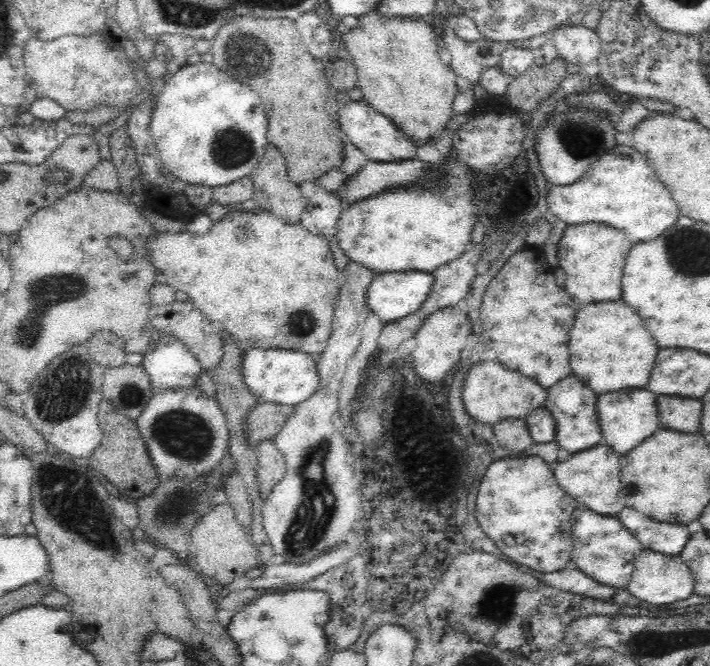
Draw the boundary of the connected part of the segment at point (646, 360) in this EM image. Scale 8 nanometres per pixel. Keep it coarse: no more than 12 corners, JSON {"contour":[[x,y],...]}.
{"contour":[[622,299],[581,306],[572,374],[646,388],[658,346]]}

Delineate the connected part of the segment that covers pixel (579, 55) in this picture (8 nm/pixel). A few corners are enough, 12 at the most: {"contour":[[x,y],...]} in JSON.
{"contour":[[564,24],[552,43],[566,63],[598,64],[601,42],[594,30]]}

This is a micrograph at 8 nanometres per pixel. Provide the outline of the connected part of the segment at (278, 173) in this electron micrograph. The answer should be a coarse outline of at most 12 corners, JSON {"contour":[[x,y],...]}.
{"contour":[[268,144],[249,174],[253,199],[284,222],[300,221],[307,198],[282,152]]}

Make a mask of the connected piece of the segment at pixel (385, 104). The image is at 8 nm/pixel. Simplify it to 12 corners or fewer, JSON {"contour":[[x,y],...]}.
{"contour":[[424,18],[343,28],[363,99],[417,146],[459,92]]}

